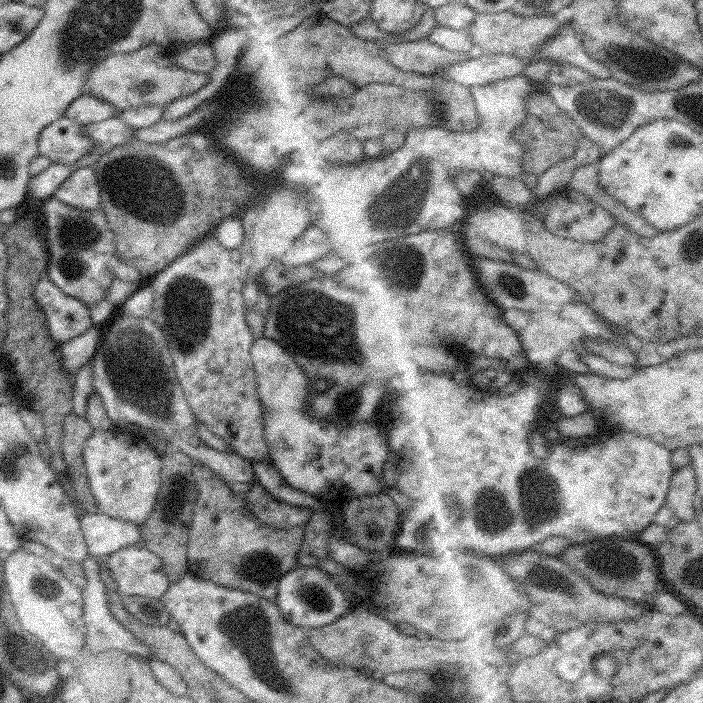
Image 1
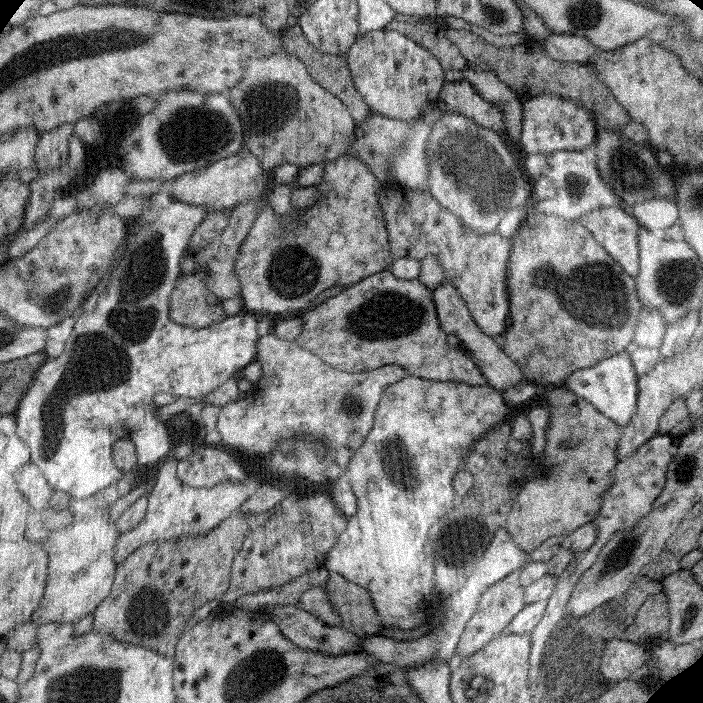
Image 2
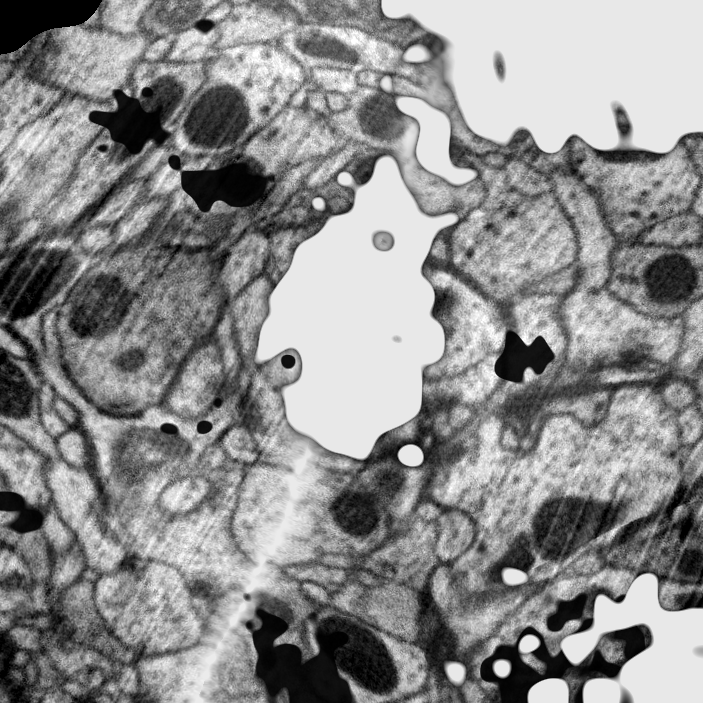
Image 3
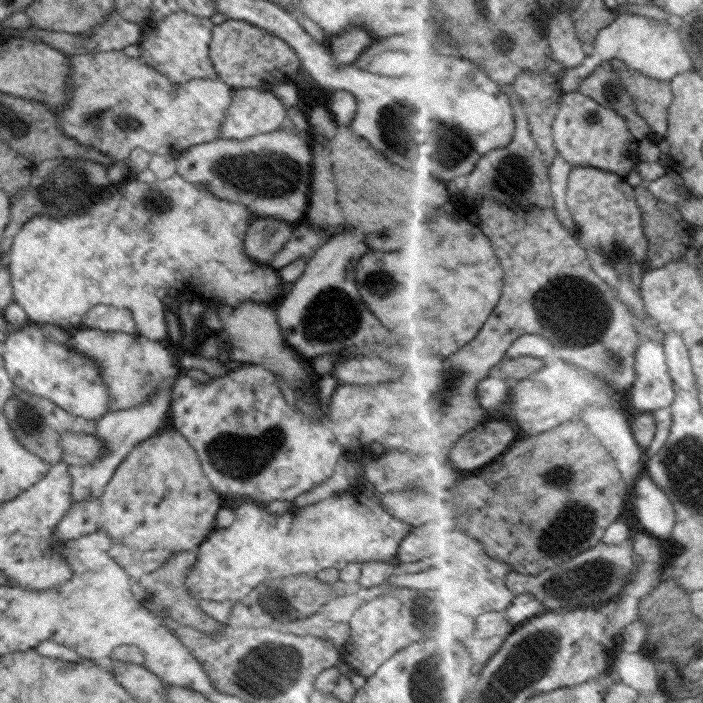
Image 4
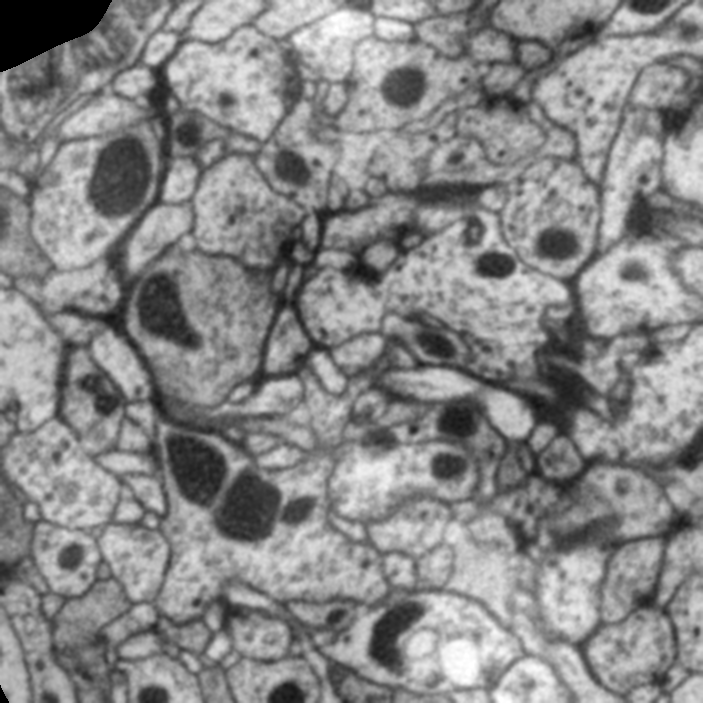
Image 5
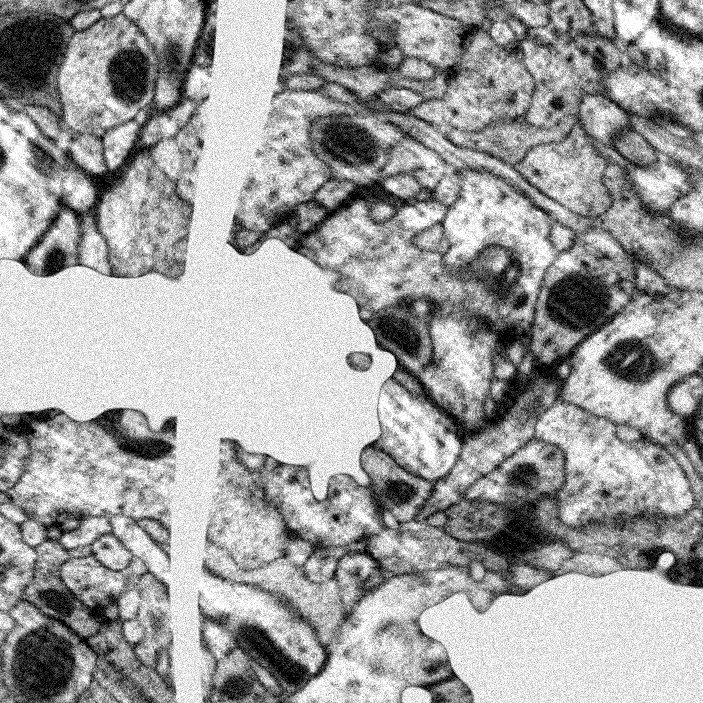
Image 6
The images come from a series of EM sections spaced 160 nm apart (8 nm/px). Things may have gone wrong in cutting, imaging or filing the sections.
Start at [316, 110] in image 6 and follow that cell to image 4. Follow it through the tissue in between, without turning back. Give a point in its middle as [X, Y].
[475, 584]

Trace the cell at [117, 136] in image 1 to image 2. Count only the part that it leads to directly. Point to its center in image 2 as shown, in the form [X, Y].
[648, 332]

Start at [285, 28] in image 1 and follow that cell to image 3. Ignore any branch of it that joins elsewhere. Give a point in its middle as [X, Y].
[172, 176]

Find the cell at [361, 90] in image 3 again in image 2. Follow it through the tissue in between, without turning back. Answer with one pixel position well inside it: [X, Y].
[497, 605]

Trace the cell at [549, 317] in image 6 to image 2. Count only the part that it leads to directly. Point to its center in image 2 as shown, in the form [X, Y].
[293, 538]

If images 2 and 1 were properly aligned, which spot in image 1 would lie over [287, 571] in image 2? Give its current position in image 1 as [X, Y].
[573, 187]

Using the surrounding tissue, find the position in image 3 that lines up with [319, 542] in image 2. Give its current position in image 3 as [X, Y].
[478, 230]

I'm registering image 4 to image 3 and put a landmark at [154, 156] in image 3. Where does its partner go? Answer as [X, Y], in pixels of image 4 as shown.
[496, 650]

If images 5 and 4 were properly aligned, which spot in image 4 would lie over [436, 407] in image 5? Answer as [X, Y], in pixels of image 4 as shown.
[346, 341]

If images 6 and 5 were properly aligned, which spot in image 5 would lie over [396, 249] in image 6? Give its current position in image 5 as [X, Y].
[380, 258]

